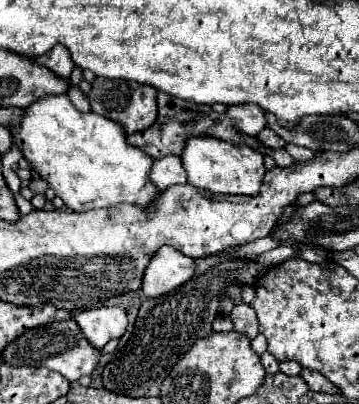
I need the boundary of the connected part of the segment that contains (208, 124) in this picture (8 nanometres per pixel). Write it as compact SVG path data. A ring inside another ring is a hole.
M158 93L158 109L160 109L158 119L154 121L154 125L150 125L150 129L128 135L128 143L146 151L152 159L160 159L160 157L166 157L166 155L180 155L184 151L186 139L200 137L200 135L216 137L216 139L222 139L222 141L228 141L228 143L234 143L234 145L246 145L246 147L252 147L256 151L260 151L264 147L260 143L260 139L242 135L242 131L238 131L238 127L234 125L234 121L226 113L220 115L214 109L210 109L208 105L186 103L182 99L174 99L172 95Z

